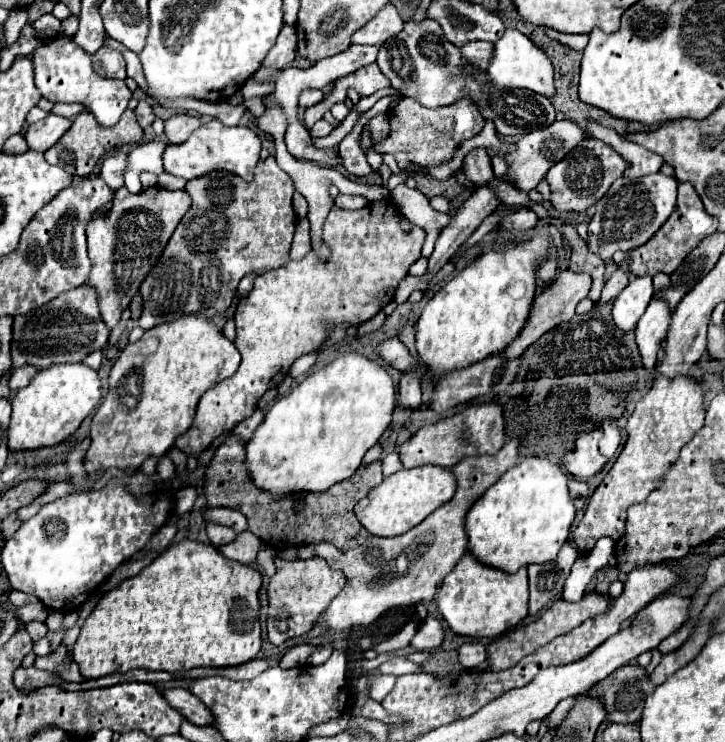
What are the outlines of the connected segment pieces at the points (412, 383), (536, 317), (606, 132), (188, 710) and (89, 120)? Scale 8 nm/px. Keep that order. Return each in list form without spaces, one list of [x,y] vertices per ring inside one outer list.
[[[403,374],[399,382],[399,406],[415,410],[421,406],[421,376],[417,374]]]
[[[569,268],[561,270],[551,284],[543,286],[543,290],[535,294],[529,318],[527,318],[521,334],[517,334],[517,338],[505,350],[501,350],[497,356],[501,356],[501,358],[519,358],[525,352],[525,348],[531,346],[537,338],[541,338],[547,330],[551,330],[553,326],[557,326],[561,322],[571,320],[575,316],[575,308],[577,308],[579,300],[583,300],[589,294],[589,288],[591,288],[591,276],[589,274],[585,274],[585,272],[573,272]]]
[[[589,124],[589,134],[599,140],[603,138],[609,146],[613,146],[623,156],[623,160],[627,162],[627,168],[625,168],[627,178],[641,178],[641,176],[653,174],[653,172],[659,172],[659,168],[663,166],[663,158],[659,158],[659,154],[655,154],[639,144],[627,142],[625,138],[619,138],[615,130],[609,130],[609,128],[603,128],[597,124]]]
[[[159,688],[159,694],[167,700],[169,706],[179,710],[185,716],[185,720],[189,720],[191,724],[205,726],[211,722],[209,710],[189,690],[185,690],[185,688]]]
[[[129,108],[123,112],[121,120],[119,120],[115,126],[111,126],[111,128],[99,126],[97,120],[93,118],[93,114],[81,112],[81,114],[73,120],[71,128],[63,134],[63,138],[61,138],[55,146],[51,146],[51,148],[45,152],[45,160],[47,160],[49,164],[61,166],[63,170],[67,170],[67,172],[73,174],[73,176],[87,176],[87,174],[91,174],[93,166],[97,164],[97,160],[99,160],[105,152],[111,152],[111,150],[117,148],[119,144],[137,144],[137,142],[141,142],[141,138],[143,138],[143,130],[141,130],[141,126],[139,126],[137,120],[135,120],[133,110],[129,110]]]

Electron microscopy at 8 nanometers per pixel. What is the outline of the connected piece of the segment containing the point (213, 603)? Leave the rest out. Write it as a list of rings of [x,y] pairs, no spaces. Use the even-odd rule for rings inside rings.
[[[185,538],[171,544],[137,576],[125,578],[99,600],[73,646],[73,660],[79,664],[83,678],[125,674],[133,668],[185,672],[197,666],[217,668],[249,662],[261,648],[259,588],[261,572],[257,568],[225,558],[211,544]]]

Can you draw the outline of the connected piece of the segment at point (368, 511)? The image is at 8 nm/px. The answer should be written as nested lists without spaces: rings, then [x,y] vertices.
[[[427,464],[409,470],[403,468],[375,486],[371,494],[367,494],[367,498],[361,498],[355,504],[355,516],[375,536],[399,536],[425,520],[441,504],[449,502],[455,494],[455,488],[457,486],[453,472],[443,466]]]

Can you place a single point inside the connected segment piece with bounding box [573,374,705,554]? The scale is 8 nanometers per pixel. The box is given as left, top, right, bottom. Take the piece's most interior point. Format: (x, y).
(668, 416)

